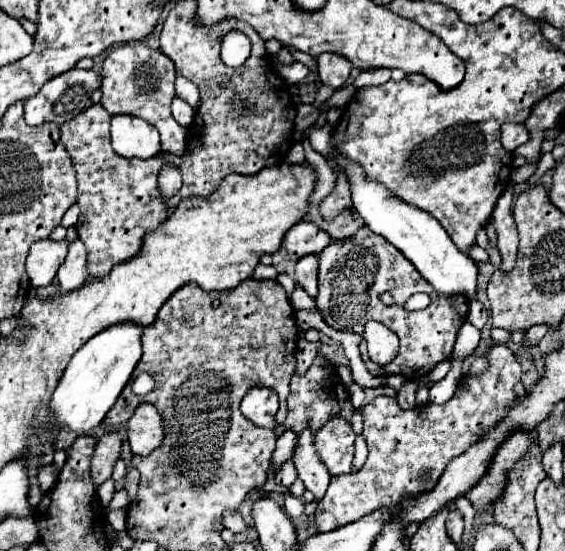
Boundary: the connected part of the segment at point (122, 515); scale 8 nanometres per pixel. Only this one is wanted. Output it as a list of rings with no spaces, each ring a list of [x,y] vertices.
[[[111,509],[111,511],[107,511],[107,521],[117,531],[125,531],[125,527],[127,527],[127,511],[125,509]]]

